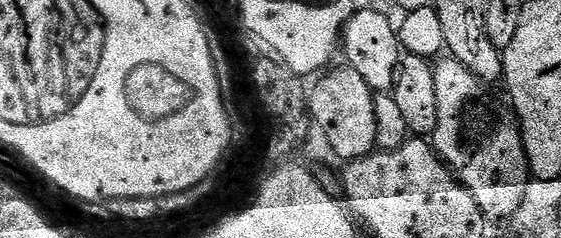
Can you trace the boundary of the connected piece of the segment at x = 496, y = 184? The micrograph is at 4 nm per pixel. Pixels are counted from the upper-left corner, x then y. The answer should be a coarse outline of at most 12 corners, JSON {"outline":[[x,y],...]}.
{"outline":[[454,57],[433,74],[437,156],[490,222],[531,180],[518,122]]}

